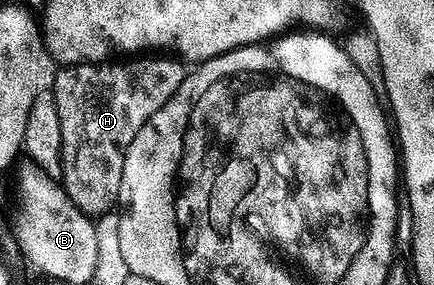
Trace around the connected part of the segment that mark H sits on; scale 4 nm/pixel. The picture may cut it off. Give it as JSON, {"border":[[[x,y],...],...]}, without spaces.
{"border":[[[132,56],[127,60],[61,65],[59,69],[56,79],[50,83],[50,89],[54,104],[58,104],[58,124],[62,128],[62,189],[83,214],[99,216],[119,203],[126,152],[150,116],[154,116],[154,112],[158,112],[158,108],[162,108],[162,104],[166,104],[174,92],[178,92],[186,66],[176,56]]]}

